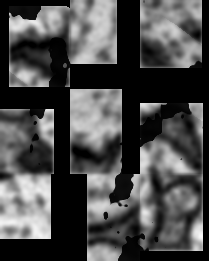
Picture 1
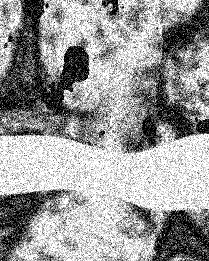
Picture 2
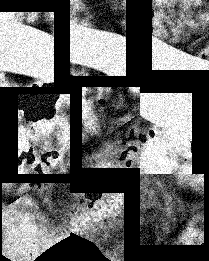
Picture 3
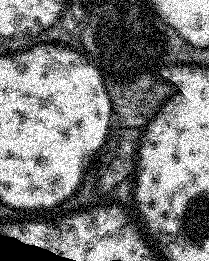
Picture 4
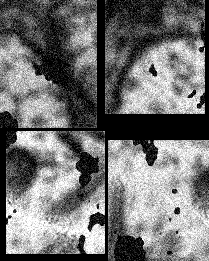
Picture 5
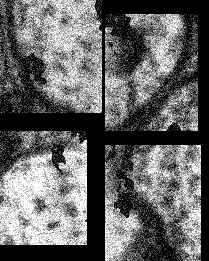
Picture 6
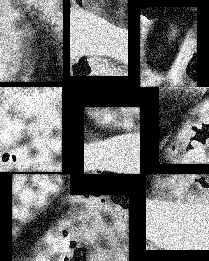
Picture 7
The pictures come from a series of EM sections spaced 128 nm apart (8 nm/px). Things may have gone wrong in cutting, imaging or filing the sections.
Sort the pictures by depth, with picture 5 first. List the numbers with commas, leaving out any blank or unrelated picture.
5, 7, 6, 2, 1, 4, 3

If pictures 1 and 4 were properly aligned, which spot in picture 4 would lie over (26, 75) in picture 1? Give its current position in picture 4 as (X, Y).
(14, 188)

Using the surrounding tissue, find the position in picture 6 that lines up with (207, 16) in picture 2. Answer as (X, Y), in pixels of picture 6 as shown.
(181, 80)

